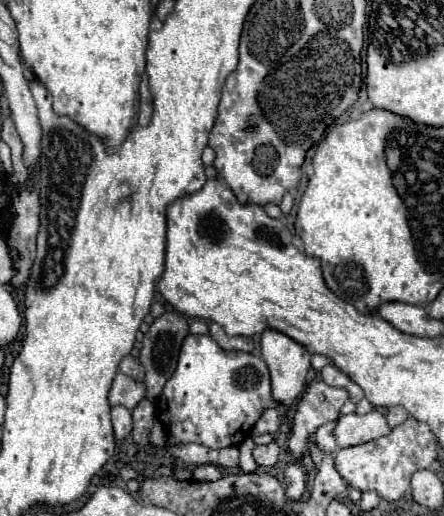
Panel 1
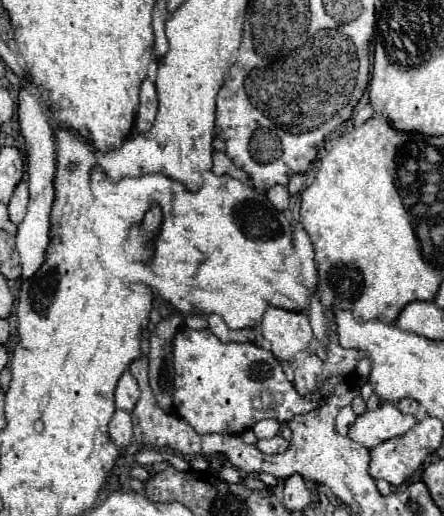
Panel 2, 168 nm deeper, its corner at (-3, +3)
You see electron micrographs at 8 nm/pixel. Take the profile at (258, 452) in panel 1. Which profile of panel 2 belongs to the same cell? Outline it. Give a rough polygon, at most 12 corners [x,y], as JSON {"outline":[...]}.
{"outline":[[282,436],[258,440],[256,446],[264,454],[278,454],[288,448]]}

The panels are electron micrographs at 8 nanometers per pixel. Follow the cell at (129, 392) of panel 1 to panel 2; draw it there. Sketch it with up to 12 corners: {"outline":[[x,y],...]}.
{"outline":[[124,372],[116,384],[114,402],[132,410],[140,398],[138,382]]}

